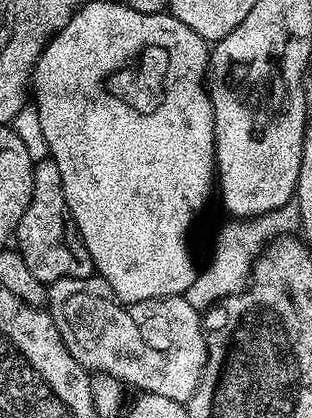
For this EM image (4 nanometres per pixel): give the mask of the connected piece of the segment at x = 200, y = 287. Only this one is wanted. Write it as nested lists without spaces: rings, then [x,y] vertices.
[[[263,214],[260,218],[246,218],[244,220],[229,220],[229,223],[217,234],[213,242],[213,255],[205,267],[200,267],[194,277],[191,288],[184,293],[194,308],[200,312],[208,311],[209,306],[221,302],[224,298],[240,295],[251,281],[253,263],[258,254],[265,249],[267,243],[278,237],[276,217],[273,214]]]

